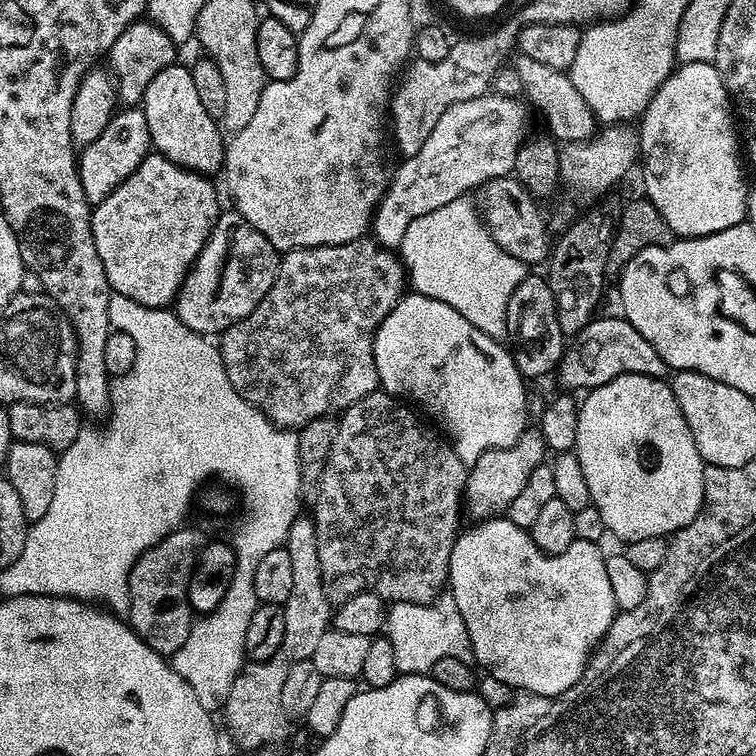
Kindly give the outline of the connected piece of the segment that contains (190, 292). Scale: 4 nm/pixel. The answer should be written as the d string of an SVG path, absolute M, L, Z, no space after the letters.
M223 211L176 294L176 316L196 333L218 336L234 322L242 322L266 298L281 259L281 253L242 214Z

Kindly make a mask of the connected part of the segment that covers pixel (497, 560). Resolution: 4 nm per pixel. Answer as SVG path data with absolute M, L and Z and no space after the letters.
M493 518L481 520L471 525L473 528L465 527L460 535L456 537L452 553L450 554L450 566L448 567L447 587L450 589L454 601L458 604L458 611L462 614L462 621L466 624L466 632L469 635L470 646L475 663L485 668L494 679L500 684L509 684L512 688L520 688L521 693L533 696L557 696L570 686L574 686L582 678L584 668L588 664L588 657L592 655L597 644L603 640L608 633L608 627L617 614L616 603L614 602L614 589L610 587L610 577L606 575L605 553L600 544L591 544L585 540L577 540L562 554L548 555L539 548L531 535L525 529L514 526L507 518Z

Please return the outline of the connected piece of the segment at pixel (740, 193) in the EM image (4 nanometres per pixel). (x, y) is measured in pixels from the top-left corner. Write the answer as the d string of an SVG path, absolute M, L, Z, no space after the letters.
M681 63L679 67L670 73L666 78L666 82L662 82L662 86L654 94L654 98L650 98L650 102L646 106L643 116L639 117L638 135L640 138L640 160L642 161L642 168L644 164L643 195L647 197L650 203L653 203L657 207L658 213L662 214L662 218L666 220L666 224L672 231L673 237L703 238L715 232L726 232L730 226L738 226L739 224L745 223L746 202L748 201L750 185L748 185L747 178L744 177L746 164L742 159L742 140L738 135L738 120L734 115L734 105L728 95L726 86L722 82L722 78L718 74L715 63Z

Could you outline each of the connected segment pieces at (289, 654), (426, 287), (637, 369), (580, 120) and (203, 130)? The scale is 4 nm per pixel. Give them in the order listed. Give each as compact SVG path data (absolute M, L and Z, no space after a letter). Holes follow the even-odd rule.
M301 514L290 526L286 541L290 562L294 562L294 586L290 598L282 605L286 618L286 630L282 634L282 646L269 660L254 660L245 663L222 709L224 724L232 735L232 740L240 748L259 750L269 746L280 746L289 739L290 721L286 710L282 710L282 685L290 666L303 660L312 659L314 649L322 634L330 630L334 616L333 605L326 598L322 582L322 570L318 562L318 538L316 522L311 515ZM289 727L289 728L288 728Z
M461 198L454 202L446 202L446 206L438 206L438 210L430 210L430 214L422 214L422 218L414 218L414 222L410 222L410 226L406 226L406 234L402 238L398 249L398 255L404 262L407 279L410 281L417 293L426 298L438 298L440 304L446 306L454 306L454 310L458 314L462 314L462 318L466 322L470 322L472 327L480 331L481 336L489 336L498 342L508 340L508 327L506 326L506 306L510 306L510 294L514 294L514 290L518 290L518 286L526 275L526 265L518 262L518 258L514 258L510 254L506 254L506 250L502 246L498 246L498 242L489 234L488 229L484 227L480 214L475 203L471 204L471 199Z
M597 315L585 328L565 347L564 357L560 360L558 377L561 389L575 390L584 388L591 390L618 378L622 374L642 374L664 380L669 375L668 363L658 358L658 350L630 326L623 315Z
M517 55L515 60L514 67L522 80L523 95L526 97L527 103L535 111L537 108L544 115L544 120L548 123L549 128L547 131L557 141L590 140L596 135L597 118L592 112L592 108L586 106L586 98L582 98L582 94L574 86L571 75L565 69L545 66L543 62L534 62L534 58L526 58L522 55Z
M177 62L166 66L146 86L142 107L146 114L146 126L150 126L152 148L159 155L191 172L219 173L224 167L225 137L218 120L211 117L202 106L194 86L191 67Z

